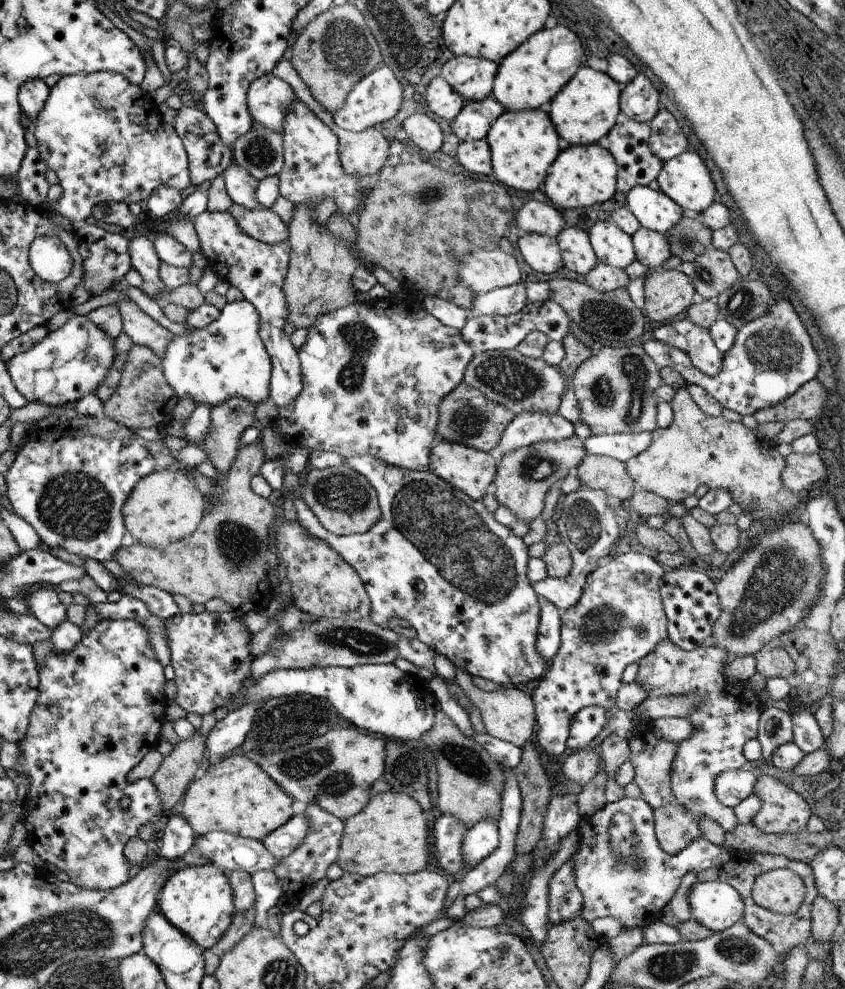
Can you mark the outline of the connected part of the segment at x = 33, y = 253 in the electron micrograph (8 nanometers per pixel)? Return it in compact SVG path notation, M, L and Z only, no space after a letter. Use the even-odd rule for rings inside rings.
M38 236L29 248L32 270L48 283L62 282L72 272L72 256L56 236Z

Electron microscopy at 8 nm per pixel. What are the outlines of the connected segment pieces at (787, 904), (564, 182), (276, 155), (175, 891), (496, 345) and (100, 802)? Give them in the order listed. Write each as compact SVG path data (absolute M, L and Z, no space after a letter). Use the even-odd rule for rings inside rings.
M770 869L756 877L752 898L774 914L796 914L806 898L806 886L791 869Z
M599 143L570 145L550 165L542 191L560 208L588 208L602 204L616 194L617 174L614 156Z
M266 126L248 130L244 137L234 142L234 162L248 170L258 181L279 174L286 164L283 136L282 132L268 130Z
M213 864L186 866L174 872L162 887L158 910L172 926L183 931L188 938L205 950L210 949L224 936L235 914L235 894L227 873Z
M552 299L530 302L520 312L508 316L478 315L468 316L464 328L460 330L462 338L471 346L474 355L495 350L514 350L532 331L546 334L550 341L562 341L570 332L570 316L560 304Z
M102 619L98 626L94 626L92 630L88 630L88 634L86 632L84 634L82 633L82 640L74 646L72 652L68 652L68 654L60 654L60 652L55 651L50 652L46 656L46 660L44 660L44 666L40 666L39 678L38 694L40 696L38 696L38 700L34 704L32 714L30 714L26 736L18 742L20 756L18 756L18 762L14 766L18 774L26 774L28 780L30 780L30 786L28 786L23 803L25 816L22 822L24 822L27 830L24 843L29 844L36 850L38 856L47 865L53 864L56 868L64 870L70 877L70 882L75 883L76 886L88 890L99 890L100 892L114 890L118 886L126 884L131 879L129 871L132 866L126 853L128 840L131 840L132 836L136 836L138 830L144 824L156 823L160 825L165 815L162 812L158 790L152 784L151 778L134 780L134 782L128 780L128 772L151 750L156 750L161 740L160 730L162 722L164 722L164 708L166 708L166 696L162 692L166 678L164 678L162 666L156 660L156 655L154 654L154 650L152 650L148 630L140 622L136 622L136 620ZM124 796L129 796L131 802L129 804L130 808L122 810L118 806L118 802Z

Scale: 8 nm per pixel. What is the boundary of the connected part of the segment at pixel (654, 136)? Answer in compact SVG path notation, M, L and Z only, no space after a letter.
M659 110L650 121L650 138L648 146L652 154L662 161L680 156L686 148L686 136L682 134L678 122L668 110Z

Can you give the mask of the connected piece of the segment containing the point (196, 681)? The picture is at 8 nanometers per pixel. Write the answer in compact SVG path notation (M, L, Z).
M207 610L197 614L178 613L176 616L165 620L166 642L171 650L171 665L176 674L177 694L175 702L180 708L194 714L212 714L218 707L224 706L232 696L242 688L244 680L250 676L250 667L254 655L251 653L250 639L252 632L248 630L241 615L236 611L222 613L209 613Z

